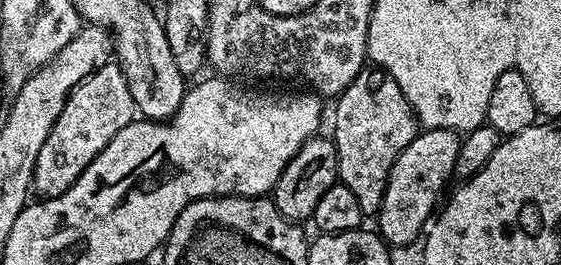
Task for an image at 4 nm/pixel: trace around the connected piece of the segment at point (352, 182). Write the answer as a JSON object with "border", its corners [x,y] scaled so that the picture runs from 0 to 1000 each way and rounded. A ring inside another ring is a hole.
{"border":[[[647,257],[635,287],[635,302],[627,302],[627,317],[620,317],[615,347],[601,358],[597,385],[602,389],[595,400],[592,532],[602,592],[602,687],[619,702],[627,725],[627,740],[635,740],[647,811],[672,811],[699,619],[709,600],[713,574],[720,574],[720,558],[727,558],[738,509],[747,502],[747,464],[740,449],[738,415],[727,392],[720,347],[713,347],[713,317],[706,317],[706,302],[697,294],[688,268],[672,257]]]}

